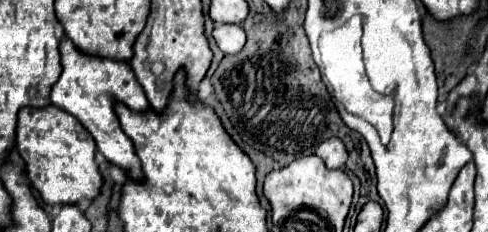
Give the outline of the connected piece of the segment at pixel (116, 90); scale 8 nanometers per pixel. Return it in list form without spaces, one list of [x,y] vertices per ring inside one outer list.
[[[63,37],[61,41],[61,65],[63,73],[59,81],[53,85],[51,91],[51,103],[59,109],[71,113],[79,123],[91,133],[91,137],[97,143],[97,151],[113,165],[123,169],[123,173],[131,179],[143,179],[139,157],[133,151],[131,139],[123,133],[119,119],[115,115],[115,105],[123,103],[135,113],[143,113],[149,109],[149,101],[145,97],[143,87],[139,87],[131,67],[123,61],[111,61],[111,59],[95,59],[91,55],[85,55],[77,51],[77,47]]]

